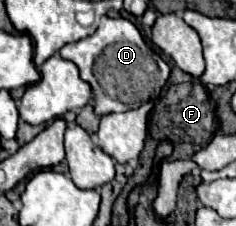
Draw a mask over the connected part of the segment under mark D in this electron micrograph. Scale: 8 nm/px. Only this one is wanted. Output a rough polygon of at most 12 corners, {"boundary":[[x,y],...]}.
{"boundary":[[103,16],[65,44],[99,116],[151,100],[169,76],[135,24]]}

